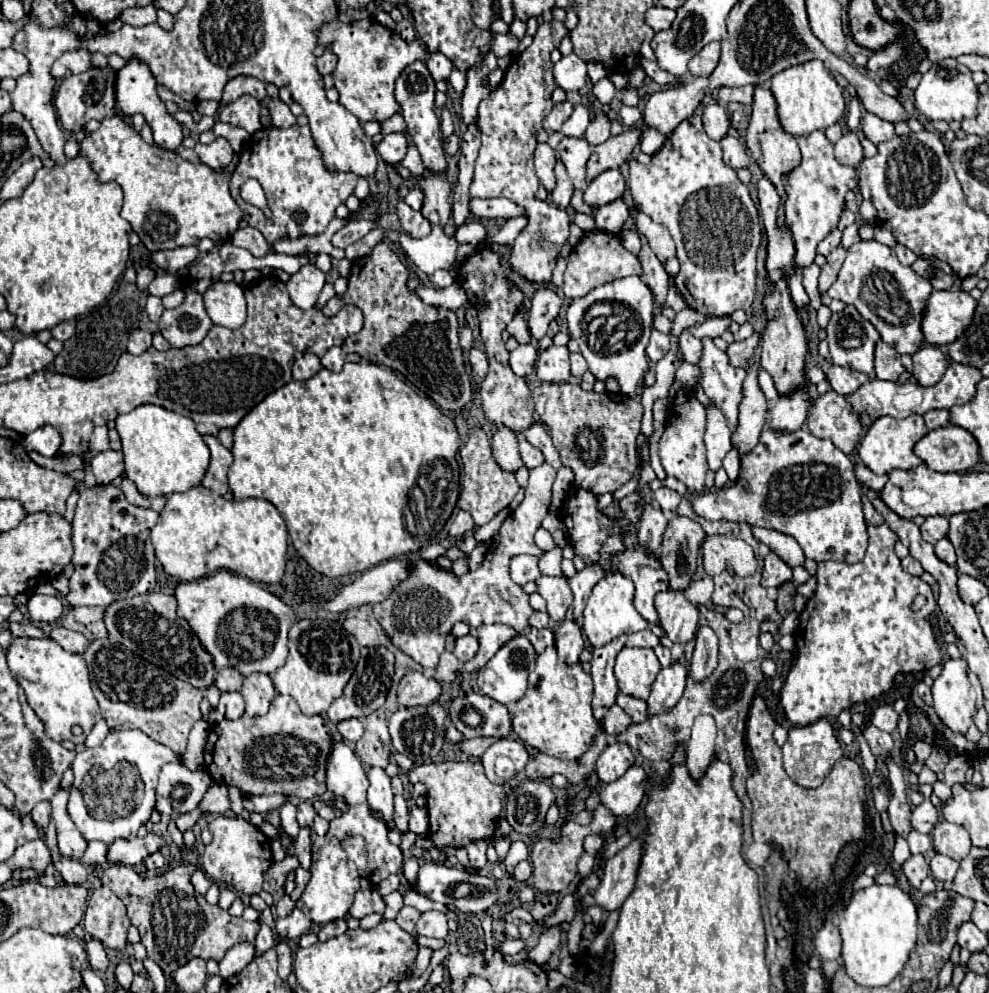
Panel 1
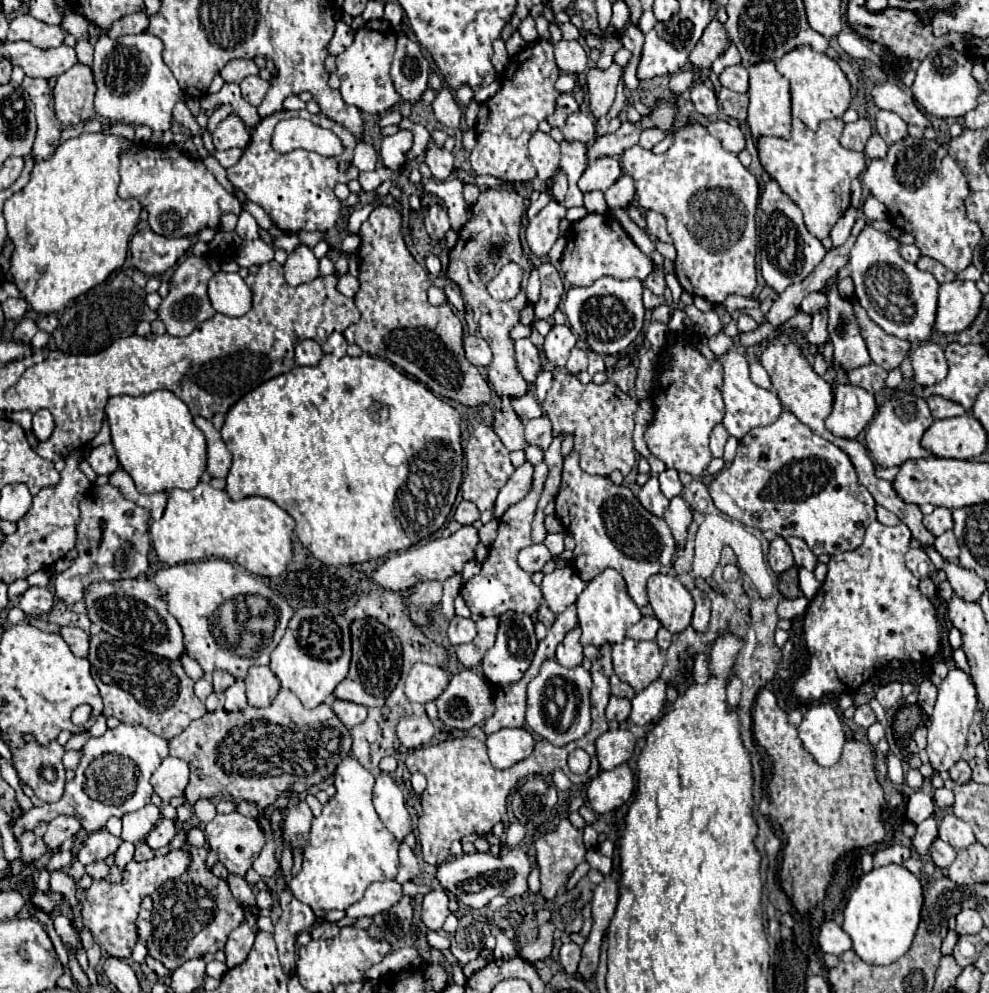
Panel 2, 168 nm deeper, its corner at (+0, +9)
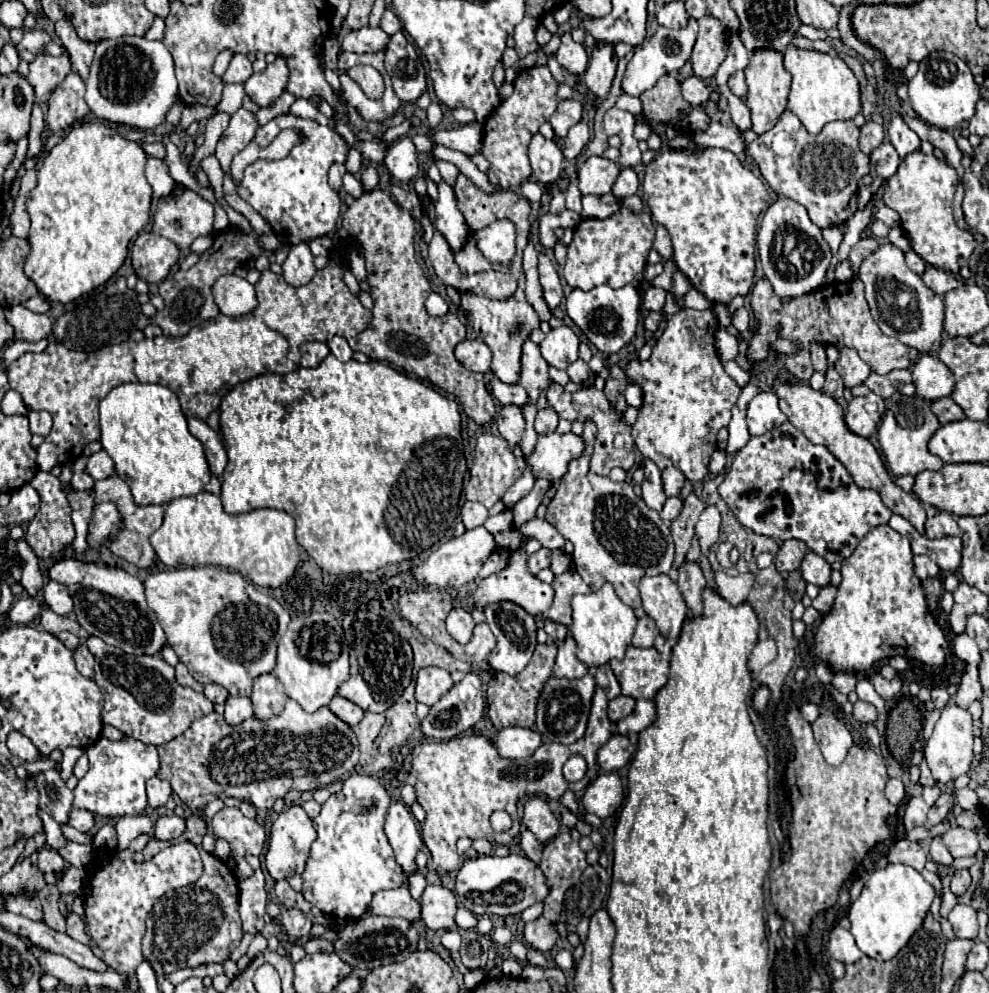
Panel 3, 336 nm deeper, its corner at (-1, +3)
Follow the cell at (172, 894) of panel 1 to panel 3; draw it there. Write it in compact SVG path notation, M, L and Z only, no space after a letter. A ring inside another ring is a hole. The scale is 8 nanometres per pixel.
M190 815L186 825L188 829L184 831L182 839L200 847L204 875L194 885L168 891L164 897L160 897L146 921L146 935L142 939L144 959L150 963L160 961L172 969L188 969L202 963L224 963L240 945L244 935L238 915L238 881L234 871L228 863L220 863L218 857L202 849L202 837L206 835L206 823L202 817Z

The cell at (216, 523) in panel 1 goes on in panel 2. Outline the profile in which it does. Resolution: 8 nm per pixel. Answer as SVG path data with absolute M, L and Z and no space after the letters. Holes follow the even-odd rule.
M199 481L197 487L191 491L173 489L169 493L163 517L159 521L151 523L151 539L153 539L153 547L157 551L159 561L163 561L167 565L179 565L179 563L187 563L187 561L203 561L207 555L207 559L219 557L219 559L237 563L243 569L247 569L255 575L261 575L261 577L277 577L285 571L287 563L291 561L293 527L295 527L293 517L267 497L253 495L253 497L245 497L239 501L231 501L225 491L211 487L211 483Z

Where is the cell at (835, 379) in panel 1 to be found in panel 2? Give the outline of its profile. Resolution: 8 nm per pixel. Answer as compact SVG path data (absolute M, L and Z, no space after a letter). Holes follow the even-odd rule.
M875 363L855 367L855 369L847 369L849 383L855 387L863 387L869 393L881 391L885 387L885 377L887 377L887 371Z

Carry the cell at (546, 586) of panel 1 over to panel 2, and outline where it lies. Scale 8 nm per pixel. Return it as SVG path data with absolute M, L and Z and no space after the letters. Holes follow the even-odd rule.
M571 567L555 569L553 573L545 575L541 583L543 597L555 615L561 613L571 603L575 603L575 599L581 595L583 589L585 589L585 583Z

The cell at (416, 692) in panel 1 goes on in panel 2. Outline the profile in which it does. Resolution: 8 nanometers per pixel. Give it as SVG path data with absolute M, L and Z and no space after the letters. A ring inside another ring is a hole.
M415 663L405 679L405 695L411 703L435 701L447 687L449 675L435 665Z

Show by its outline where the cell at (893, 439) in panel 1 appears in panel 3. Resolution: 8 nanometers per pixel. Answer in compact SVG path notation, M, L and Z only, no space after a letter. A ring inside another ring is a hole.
M902 397L900 403L894 403L878 429L878 443L886 457L888 469L900 477L900 475L918 475L922 471L940 471L944 467L944 461L938 455L932 455L928 451L930 437L938 431L940 423L938 417L930 409L930 401L922 397Z

